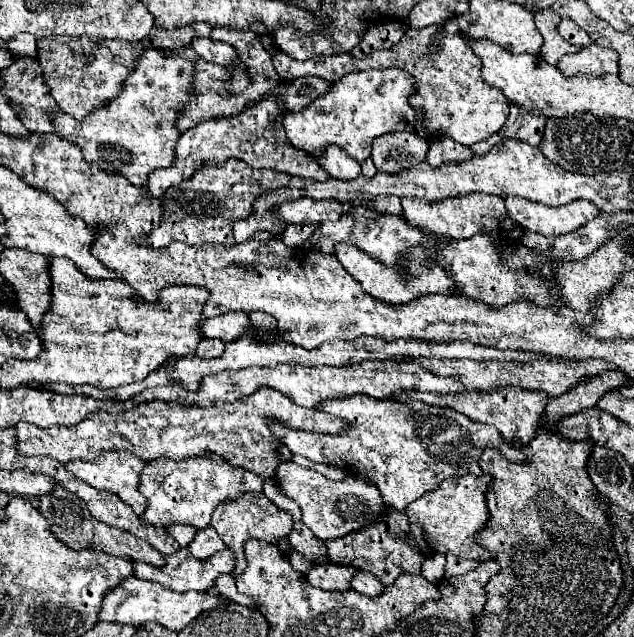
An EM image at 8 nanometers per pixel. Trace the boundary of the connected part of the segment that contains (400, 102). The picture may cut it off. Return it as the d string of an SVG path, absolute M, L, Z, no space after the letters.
M368 69L348 73L334 81L330 89L298 113L286 113L284 129L290 143L312 155L320 155L326 145L340 145L358 163L370 155L372 141L384 133L408 131L430 141L430 131L420 109L410 105L414 95L414 77L404 69Z

